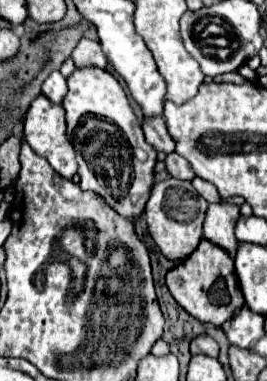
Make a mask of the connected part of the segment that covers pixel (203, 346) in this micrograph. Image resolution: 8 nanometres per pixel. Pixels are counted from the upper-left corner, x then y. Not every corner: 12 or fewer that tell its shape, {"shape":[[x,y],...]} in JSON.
{"shape":[[206,334],[190,344],[192,354],[216,356],[220,346]]}

